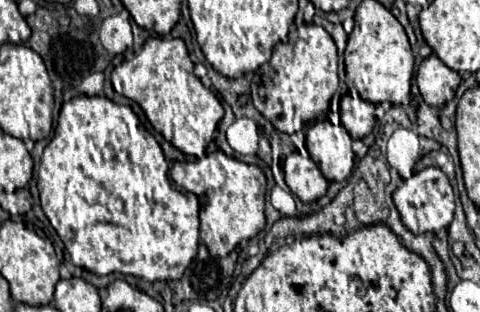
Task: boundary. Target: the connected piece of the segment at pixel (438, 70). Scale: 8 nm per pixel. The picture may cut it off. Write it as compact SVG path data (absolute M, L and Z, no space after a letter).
M435 54L427 56L417 70L417 86L421 90L423 100L433 106L441 108L447 104L461 82L461 76L451 70L447 64L443 64Z

